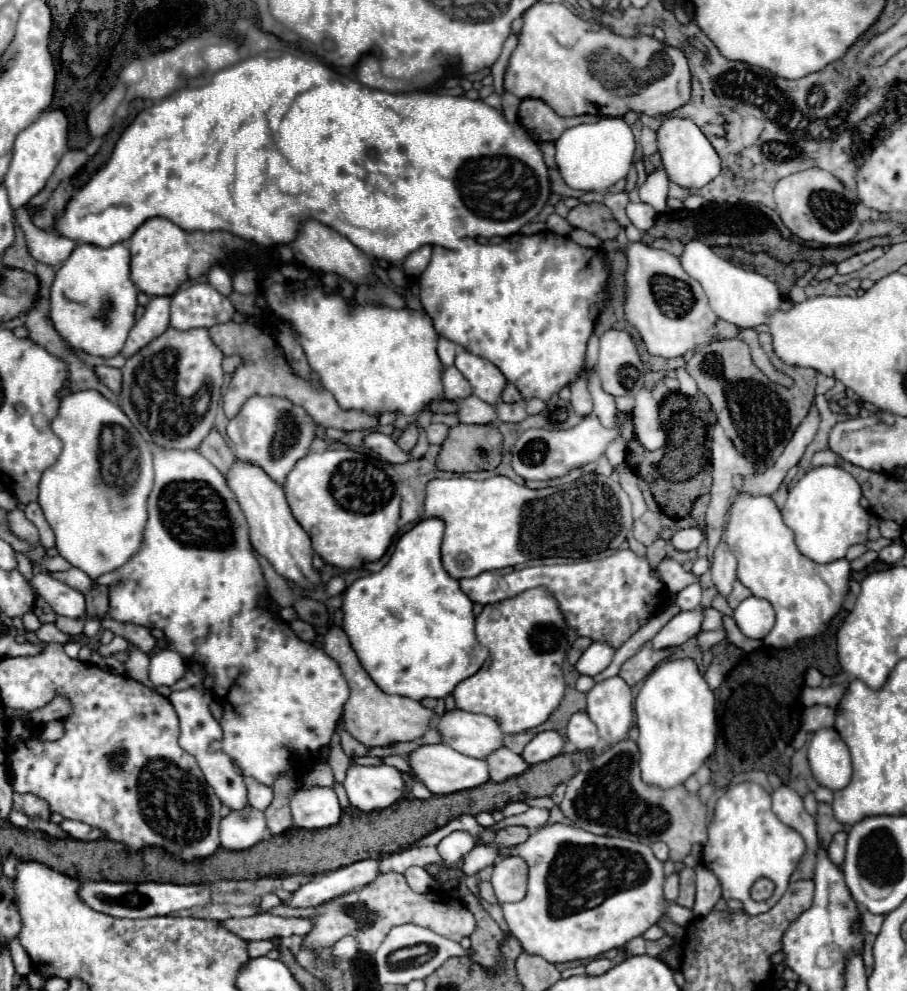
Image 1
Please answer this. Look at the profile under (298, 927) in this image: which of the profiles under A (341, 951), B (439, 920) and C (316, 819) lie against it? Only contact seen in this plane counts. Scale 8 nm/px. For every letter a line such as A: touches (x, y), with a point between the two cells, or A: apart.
A: apart
B: touches (310, 928)
C: apart

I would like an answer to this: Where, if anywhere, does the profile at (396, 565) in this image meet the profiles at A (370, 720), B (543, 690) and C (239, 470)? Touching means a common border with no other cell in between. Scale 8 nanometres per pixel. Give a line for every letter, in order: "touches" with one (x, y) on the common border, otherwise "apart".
A: touches (368, 673)
B: touches (484, 660)
C: apart

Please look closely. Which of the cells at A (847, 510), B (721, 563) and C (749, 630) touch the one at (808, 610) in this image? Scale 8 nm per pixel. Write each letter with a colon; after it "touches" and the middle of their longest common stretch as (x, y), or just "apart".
A: touches (798, 548)
B: touches (732, 555)
C: touches (773, 610)

